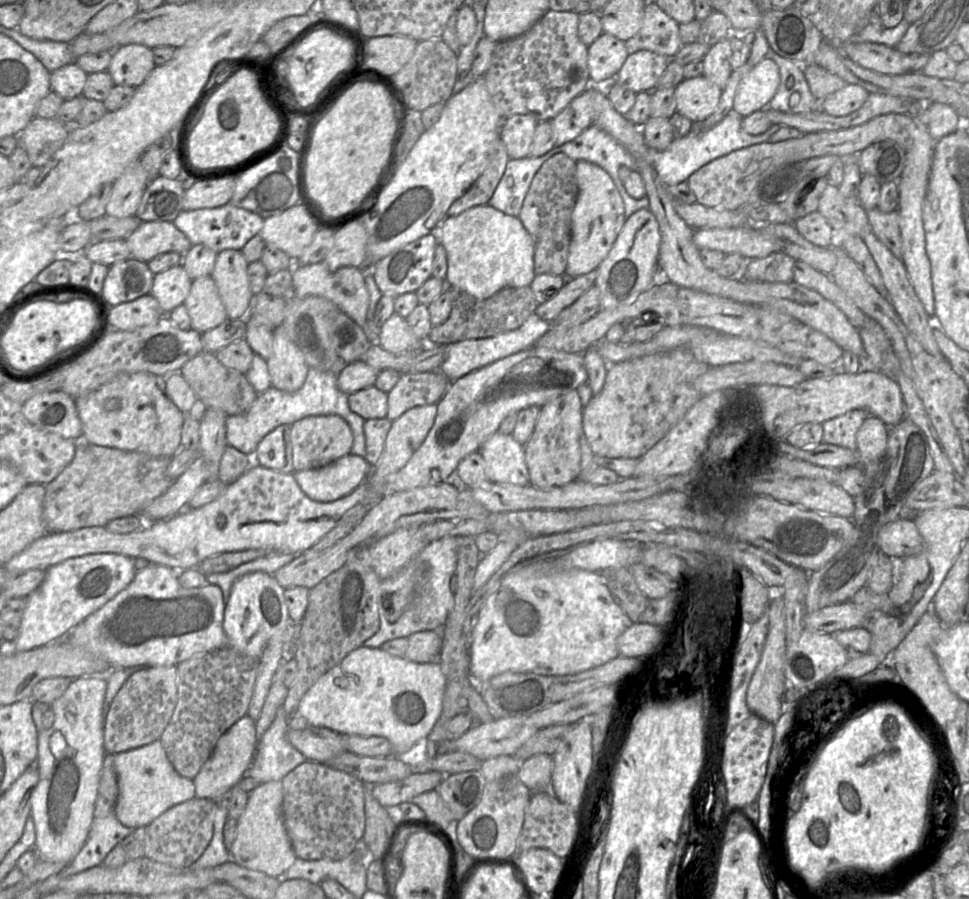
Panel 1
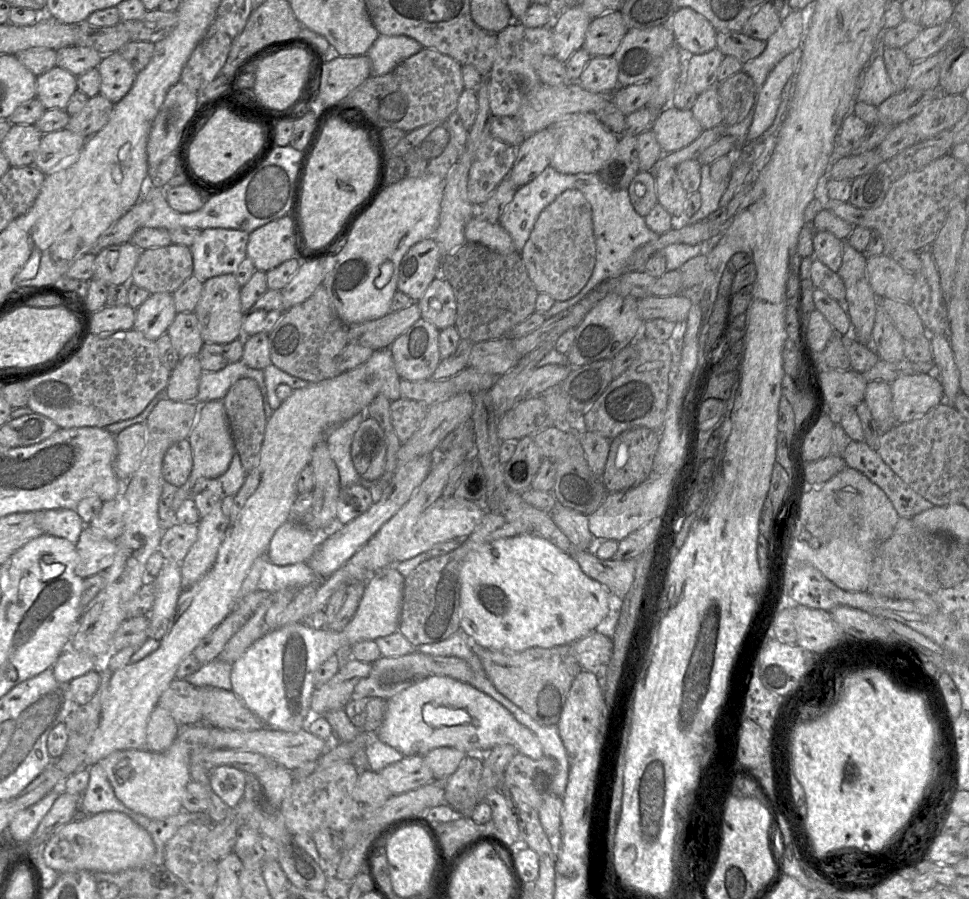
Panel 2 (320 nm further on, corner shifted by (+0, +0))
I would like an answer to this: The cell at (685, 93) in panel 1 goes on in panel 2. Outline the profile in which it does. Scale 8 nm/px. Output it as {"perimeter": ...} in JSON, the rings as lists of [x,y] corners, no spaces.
{"perimeter":[[[672,105],[658,114],[652,126],[664,154],[687,147],[702,134],[703,130],[691,110],[681,110]]]}

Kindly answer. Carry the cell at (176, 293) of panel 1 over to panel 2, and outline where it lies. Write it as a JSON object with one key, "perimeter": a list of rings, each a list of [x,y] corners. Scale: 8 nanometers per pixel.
{"perimeter":[[[150,294],[147,300],[135,310],[133,329],[143,334],[147,339],[156,341],[167,333],[176,314],[172,294]]]}

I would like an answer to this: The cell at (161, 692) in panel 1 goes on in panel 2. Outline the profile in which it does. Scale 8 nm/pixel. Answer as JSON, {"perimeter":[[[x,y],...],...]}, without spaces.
{"perimeter":[[[156,705],[147,723],[147,748],[157,753],[166,751],[177,738],[178,727],[170,713]]]}

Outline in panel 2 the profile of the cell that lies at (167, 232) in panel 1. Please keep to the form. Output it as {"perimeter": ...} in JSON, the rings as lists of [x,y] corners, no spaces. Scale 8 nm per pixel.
{"perimeter":[[[130,241],[102,249],[96,254],[93,279],[107,286],[129,284],[140,253]]]}

